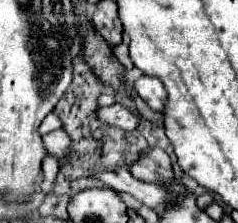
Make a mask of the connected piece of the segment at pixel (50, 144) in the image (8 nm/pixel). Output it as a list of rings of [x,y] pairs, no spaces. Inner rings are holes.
[[[57,129],[53,133],[43,135],[43,143],[47,147],[47,153],[53,155],[57,161],[67,161],[69,159],[69,155],[71,155],[71,151],[69,151],[71,139],[63,129]]]

